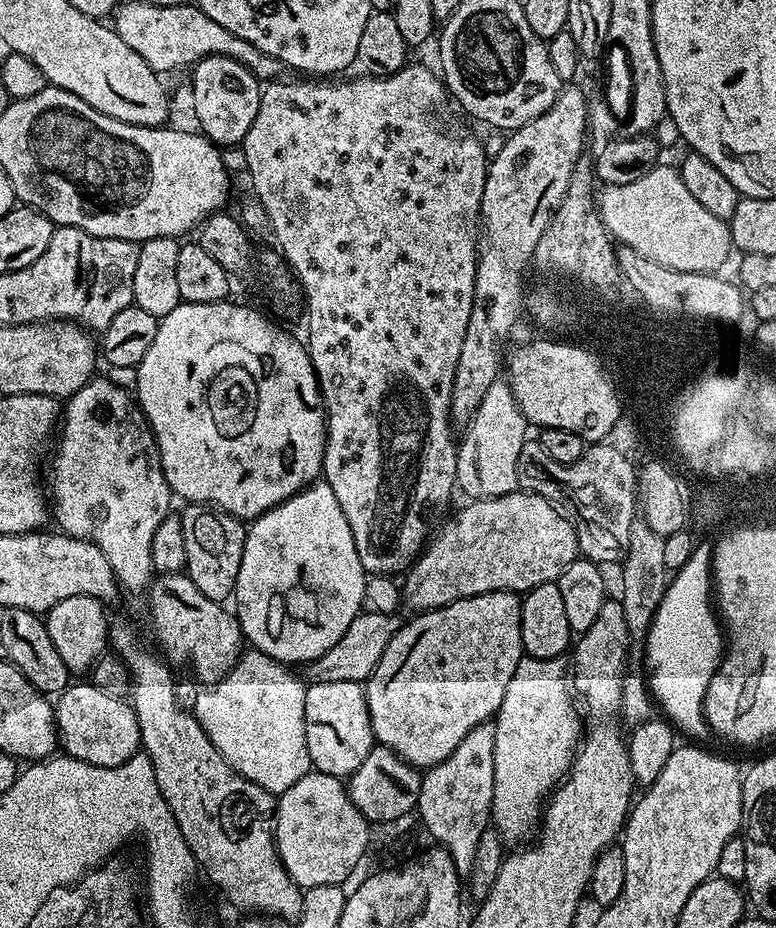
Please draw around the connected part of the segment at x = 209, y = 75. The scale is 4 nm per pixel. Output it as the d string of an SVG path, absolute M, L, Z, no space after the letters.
M208 56L199 60L191 69L192 75L192 108L196 111L199 131L207 136L213 144L239 145L244 139L246 130L250 130L250 122L254 122L254 114L258 114L261 81L257 80L246 66L242 66L229 56Z

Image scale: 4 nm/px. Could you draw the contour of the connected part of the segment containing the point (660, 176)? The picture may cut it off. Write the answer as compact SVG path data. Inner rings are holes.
M664 167L650 169L638 182L599 189L598 209L608 235L670 270L719 273L728 260L728 251L734 248L729 225L714 218L690 195L675 167Z

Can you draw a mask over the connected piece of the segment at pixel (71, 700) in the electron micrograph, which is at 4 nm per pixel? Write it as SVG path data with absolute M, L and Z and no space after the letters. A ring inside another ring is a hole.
M91 682L69 683L55 697L54 711L58 744L65 756L72 756L75 760L94 766L113 768L122 766L122 762L141 751L140 727L131 703L127 699L98 690L98 686Z

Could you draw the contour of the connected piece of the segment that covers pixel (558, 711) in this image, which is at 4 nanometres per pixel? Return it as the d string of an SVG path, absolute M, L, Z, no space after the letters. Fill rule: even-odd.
M530 656L518 662L518 670L514 670L514 678L510 678L502 706L494 717L491 823L504 842L527 841L535 828L537 831L550 793L567 776L582 739L582 716L575 707L574 692L563 659L539 660Z

